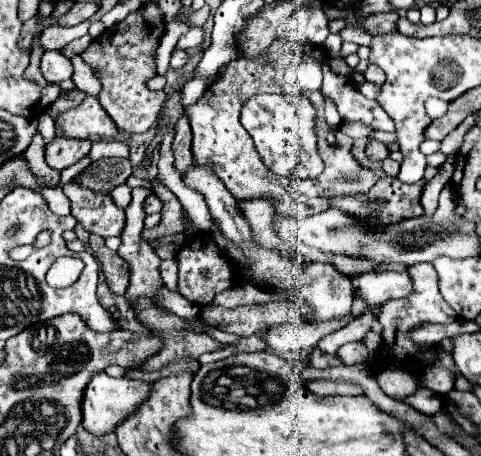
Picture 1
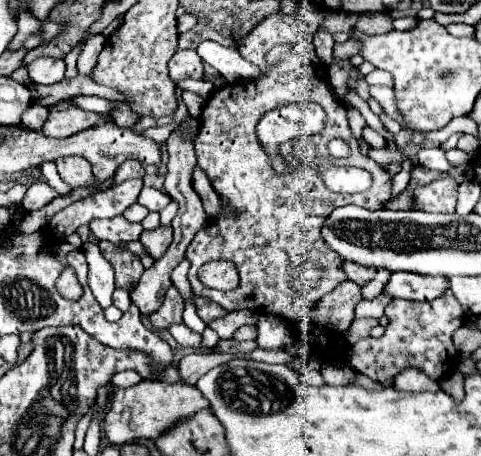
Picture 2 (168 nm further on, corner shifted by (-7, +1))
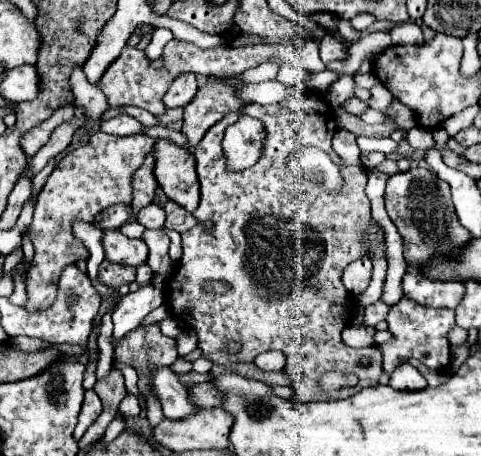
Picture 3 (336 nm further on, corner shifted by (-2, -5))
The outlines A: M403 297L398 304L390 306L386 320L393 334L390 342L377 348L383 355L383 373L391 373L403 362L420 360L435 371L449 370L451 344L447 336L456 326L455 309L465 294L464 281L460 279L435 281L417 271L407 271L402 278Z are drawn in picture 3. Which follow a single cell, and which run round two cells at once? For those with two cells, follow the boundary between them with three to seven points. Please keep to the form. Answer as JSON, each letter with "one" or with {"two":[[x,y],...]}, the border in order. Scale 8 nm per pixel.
{"A":{"two":[[403,296],[411,298],[420,305],[452,308],[454,310]]}}

